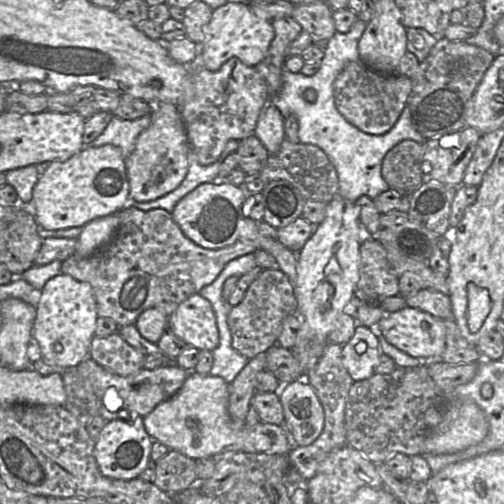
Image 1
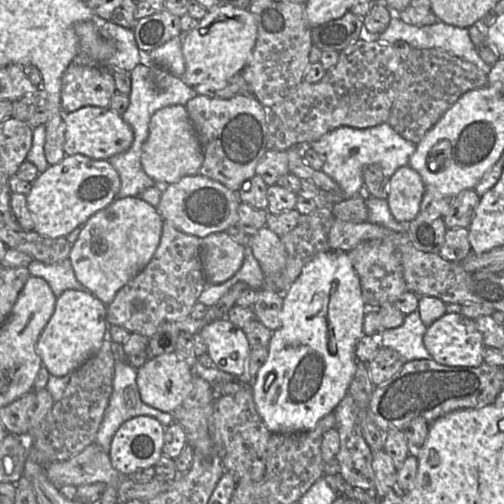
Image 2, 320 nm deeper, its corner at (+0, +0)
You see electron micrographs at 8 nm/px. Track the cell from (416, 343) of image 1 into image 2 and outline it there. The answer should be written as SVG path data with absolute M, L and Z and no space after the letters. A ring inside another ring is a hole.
M447 312L433 322L427 327L423 343L432 359L444 366L478 367L484 363L483 351L486 347L483 336L475 321L460 313Z

